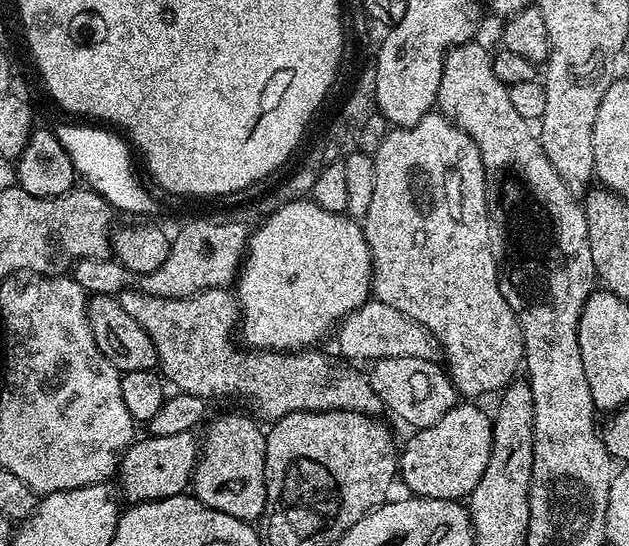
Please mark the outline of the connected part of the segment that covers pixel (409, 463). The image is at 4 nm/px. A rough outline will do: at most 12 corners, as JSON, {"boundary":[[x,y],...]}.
{"boundary":[[457,403],[398,453],[409,494],[460,501],[490,463],[492,417]]}

